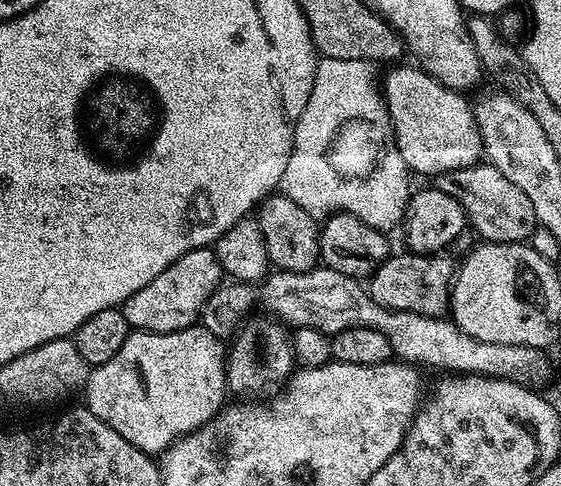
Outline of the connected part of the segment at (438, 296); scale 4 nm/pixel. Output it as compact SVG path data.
M409 250L403 251L403 256L391 254L368 280L370 296L380 306L393 312L411 312L421 316L436 316L439 318L447 315L450 306L450 287L454 284L456 264L446 254L415 254Z

